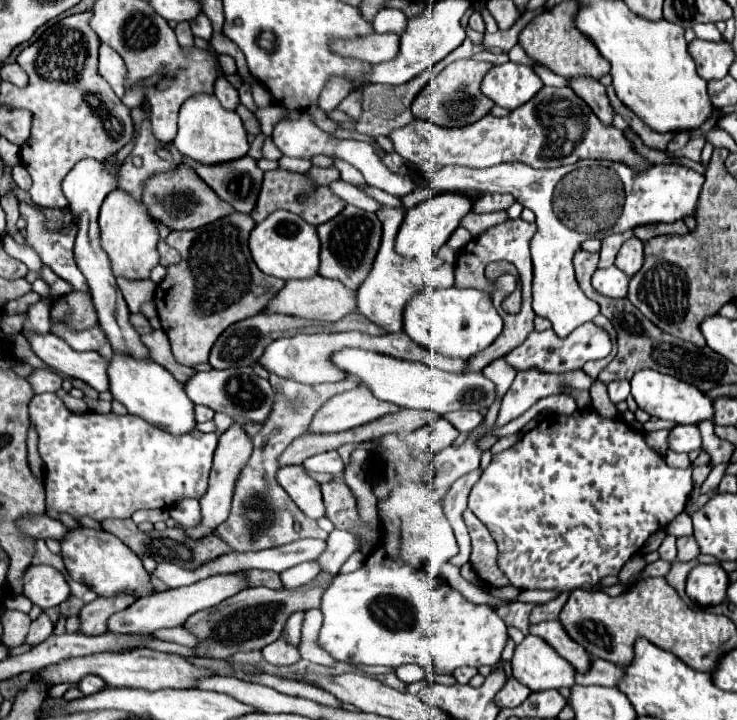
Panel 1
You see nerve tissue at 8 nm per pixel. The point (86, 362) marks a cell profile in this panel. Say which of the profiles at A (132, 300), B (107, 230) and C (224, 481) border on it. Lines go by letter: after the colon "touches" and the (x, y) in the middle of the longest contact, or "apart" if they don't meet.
A: apart
B: apart
C: apart

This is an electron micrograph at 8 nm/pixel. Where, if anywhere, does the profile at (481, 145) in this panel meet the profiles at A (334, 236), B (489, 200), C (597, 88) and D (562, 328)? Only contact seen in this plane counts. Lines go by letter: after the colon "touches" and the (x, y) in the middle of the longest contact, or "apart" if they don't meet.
A: apart
B: apart
C: touches (588, 105)
D: touches (532, 166)

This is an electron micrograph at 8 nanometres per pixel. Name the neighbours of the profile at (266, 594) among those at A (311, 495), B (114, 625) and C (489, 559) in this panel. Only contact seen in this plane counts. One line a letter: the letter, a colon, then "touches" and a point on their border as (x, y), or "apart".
A: apart
B: touches (213, 606)
C: apart

